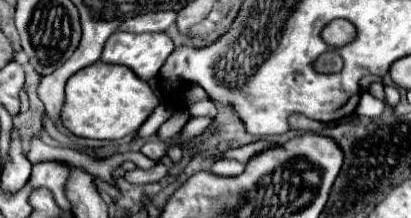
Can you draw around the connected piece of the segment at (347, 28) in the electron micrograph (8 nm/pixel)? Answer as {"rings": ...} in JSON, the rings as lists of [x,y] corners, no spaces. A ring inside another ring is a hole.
{"rings":[[[333,20],[321,32],[323,42],[329,44],[331,48],[335,46],[335,40],[355,40],[355,36],[357,36],[357,30],[349,20]]]}

